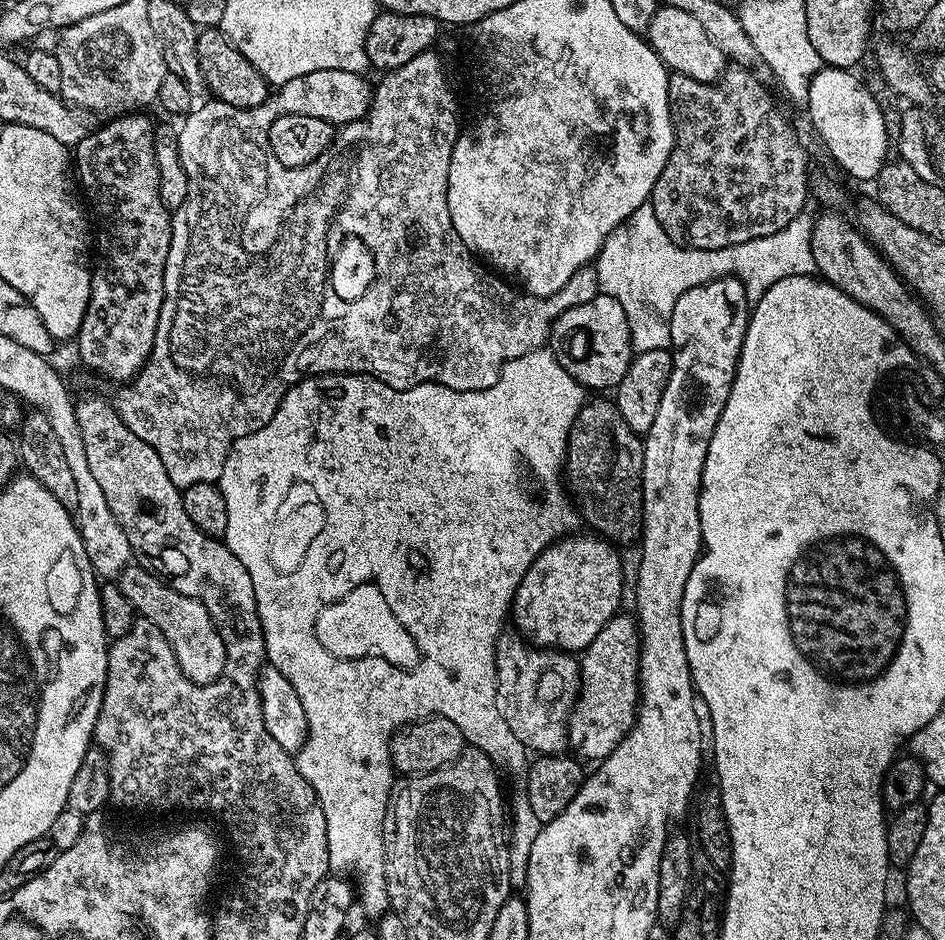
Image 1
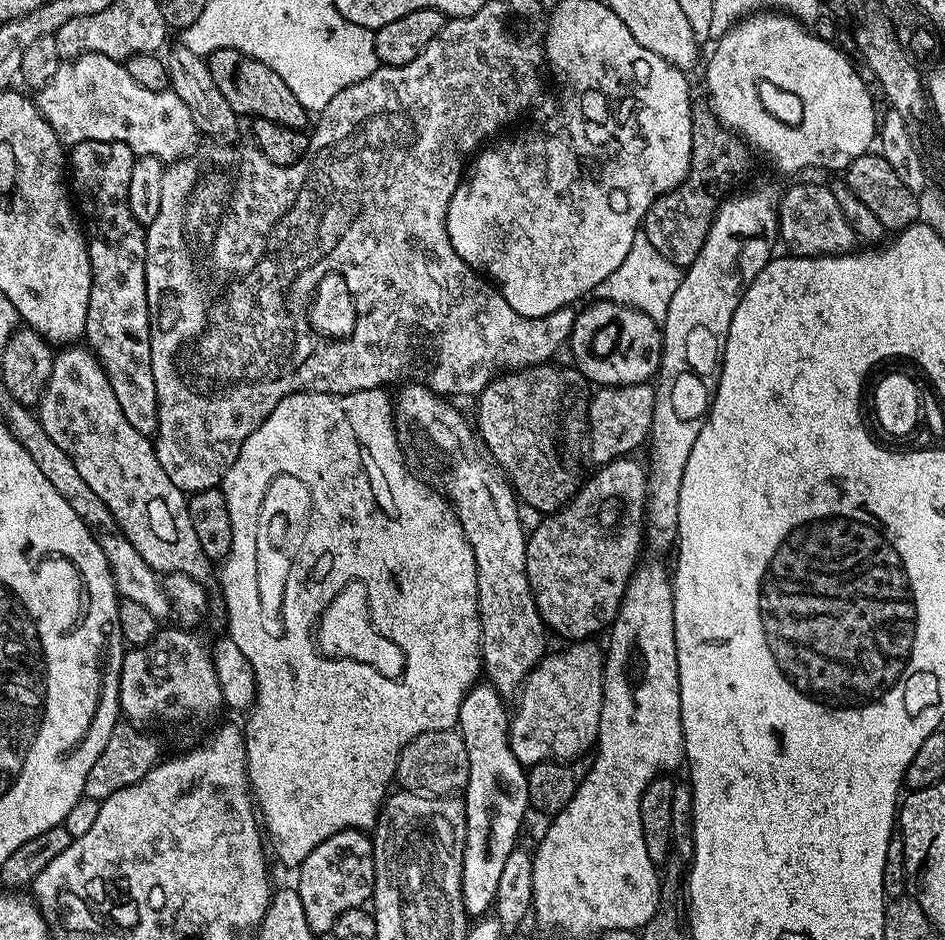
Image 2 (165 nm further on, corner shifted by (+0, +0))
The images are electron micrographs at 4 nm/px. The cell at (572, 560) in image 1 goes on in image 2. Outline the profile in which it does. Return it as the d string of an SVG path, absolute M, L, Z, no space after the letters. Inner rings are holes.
M621 458L598 467L587 477L576 495L561 511L553 511L540 528L531 529L526 540L526 574L532 583L532 593L540 607L545 625L556 632L564 632L565 641L589 639L588 632L605 631L620 609L620 597L628 585L628 577L636 570L636 544L646 540L646 509L648 482L643 463Z

